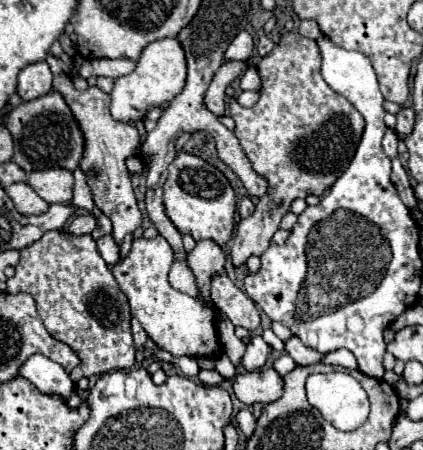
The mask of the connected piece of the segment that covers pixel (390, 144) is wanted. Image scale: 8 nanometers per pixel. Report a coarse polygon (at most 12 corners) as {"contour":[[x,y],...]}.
{"contour":[[386,130],[382,148],[388,158],[398,156],[398,138],[392,130]]}

